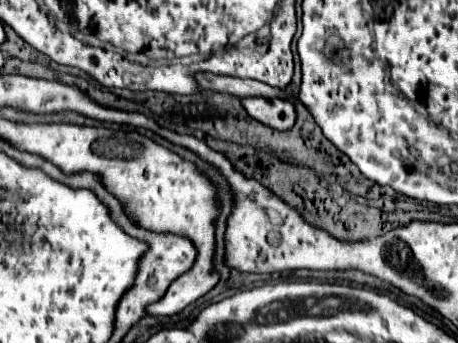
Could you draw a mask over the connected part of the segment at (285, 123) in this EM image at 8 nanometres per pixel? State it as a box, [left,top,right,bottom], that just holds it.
[241,97,295,131]

